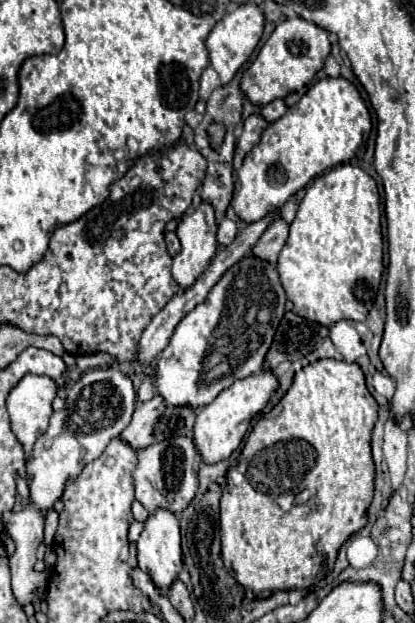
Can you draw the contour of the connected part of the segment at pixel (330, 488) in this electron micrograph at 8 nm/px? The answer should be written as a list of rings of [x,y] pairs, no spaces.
[[[319,359],[313,365],[307,365],[301,369],[287,395],[279,401],[277,407],[273,407],[269,413],[265,413],[255,427],[249,433],[249,439],[239,455],[239,471],[243,477],[235,481],[231,469],[231,475],[227,475],[227,487],[223,489],[221,497],[221,555],[223,563],[233,569],[233,577],[245,587],[255,593],[261,593],[265,589],[307,589],[311,587],[311,577],[317,577],[319,573],[327,571],[339,553],[339,547],[353,535],[359,533],[367,523],[367,507],[373,499],[375,489],[375,461],[371,455],[371,433],[373,425],[377,423],[377,401],[365,387],[365,375],[357,363],[345,363],[337,359]]]

